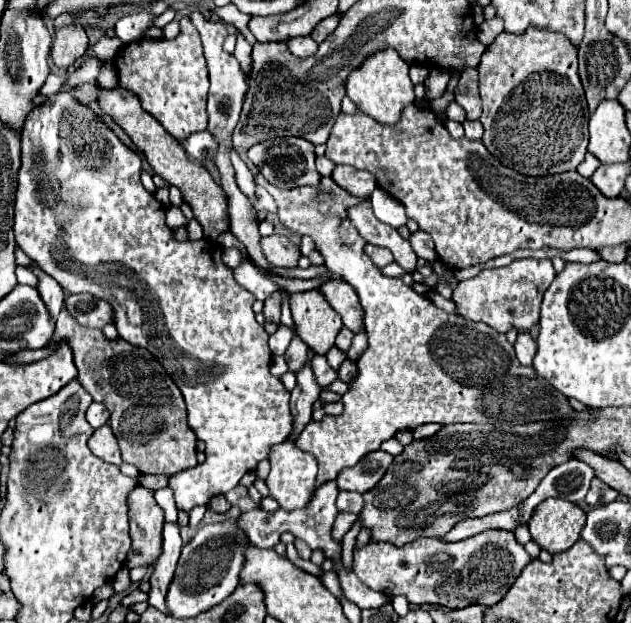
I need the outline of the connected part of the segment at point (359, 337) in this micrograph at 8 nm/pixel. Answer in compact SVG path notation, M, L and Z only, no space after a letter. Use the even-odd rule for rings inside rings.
M366 332L355 334L352 339L351 347L347 353L347 357L356 360L368 347L368 337Z

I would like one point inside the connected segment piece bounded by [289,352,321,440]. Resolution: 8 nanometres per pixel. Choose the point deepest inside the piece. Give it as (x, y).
(306, 392)

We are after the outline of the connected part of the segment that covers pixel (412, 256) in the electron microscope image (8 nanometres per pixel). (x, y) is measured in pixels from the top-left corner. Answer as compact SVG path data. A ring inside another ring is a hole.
M363 198L359 204L351 206L347 216L349 222L357 228L359 236L363 236L369 244L389 248L395 256L395 262L399 262L405 270L415 270L417 254L413 252L411 244L393 226L375 218L369 198Z

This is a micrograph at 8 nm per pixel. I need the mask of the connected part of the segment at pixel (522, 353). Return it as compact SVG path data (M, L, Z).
M519 332L517 336L517 342L513 344L515 346L515 352L517 352L517 358L523 366L531 366L533 362L533 356L537 352L537 342L531 338L529 332Z

